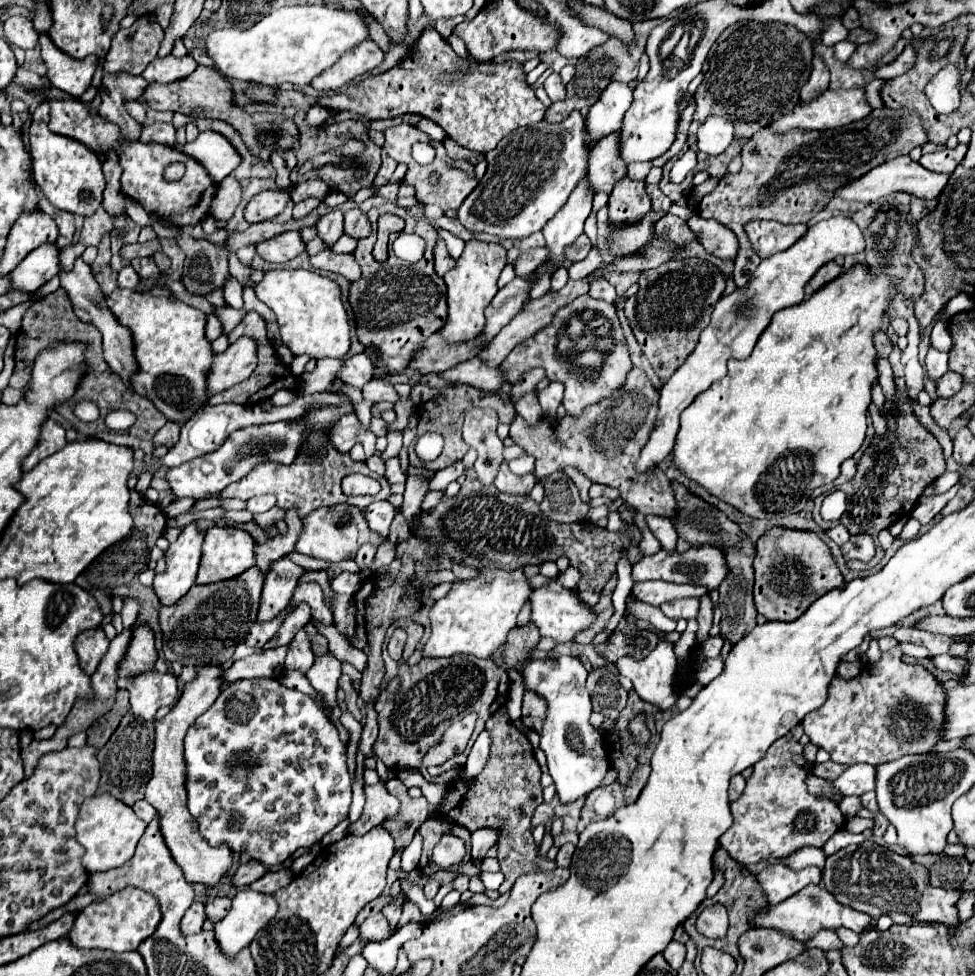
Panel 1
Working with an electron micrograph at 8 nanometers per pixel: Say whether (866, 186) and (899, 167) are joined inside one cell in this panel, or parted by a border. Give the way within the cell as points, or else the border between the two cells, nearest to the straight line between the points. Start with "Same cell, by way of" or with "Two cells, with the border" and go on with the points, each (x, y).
Same cell, by way of (882, 175)

